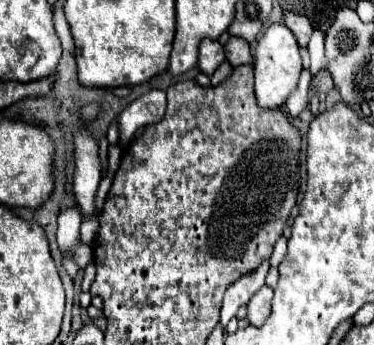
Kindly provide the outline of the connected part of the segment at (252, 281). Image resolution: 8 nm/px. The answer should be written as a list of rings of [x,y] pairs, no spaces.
[[[262,262],[258,266],[256,272],[252,274],[246,274],[242,276],[238,282],[234,282],[226,294],[224,294],[224,300],[222,300],[222,308],[220,308],[220,326],[226,326],[232,318],[236,318],[236,312],[242,304],[248,304],[250,296],[264,286],[264,278],[270,270],[270,262]]]

